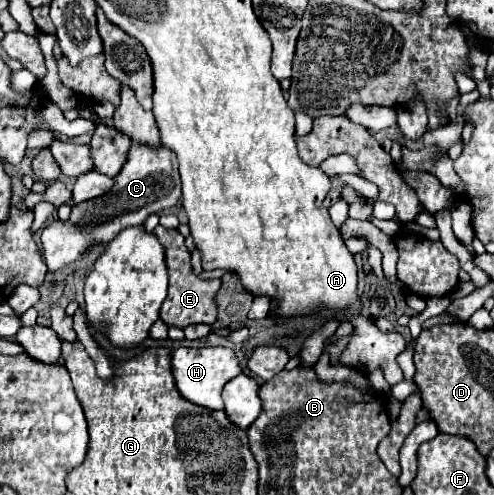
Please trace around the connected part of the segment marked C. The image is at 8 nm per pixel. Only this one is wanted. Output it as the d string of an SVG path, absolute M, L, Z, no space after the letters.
M131 145L127 161L113 181L115 185L107 195L73 205L69 221L55 219L43 229L41 243L45 243L45 263L49 271L63 269L83 259L83 255L95 245L107 245L121 229L141 225L151 213L173 207L181 197L178 161L167 147L151 149L147 145Z

